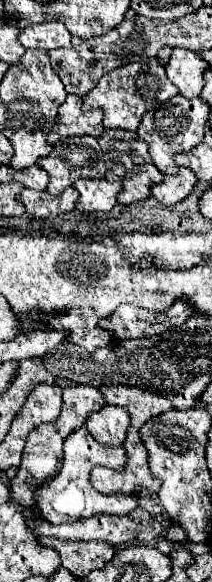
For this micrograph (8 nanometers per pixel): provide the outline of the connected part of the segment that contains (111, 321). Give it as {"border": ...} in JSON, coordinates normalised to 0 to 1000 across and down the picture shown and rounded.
{"border":[[[835,515],[788,536],[712,536],[627,522],[571,522],[542,540],[467,550],[467,560],[486,567],[514,567],[533,584],[722,581],[816,560],[863,557],[910,543],[910,536],[920,533],[873,515]]]}

